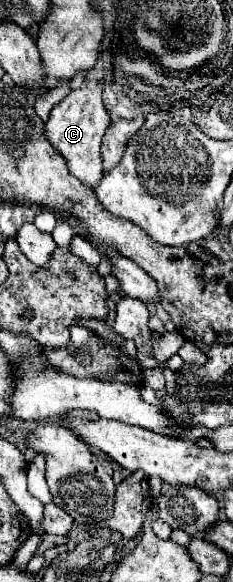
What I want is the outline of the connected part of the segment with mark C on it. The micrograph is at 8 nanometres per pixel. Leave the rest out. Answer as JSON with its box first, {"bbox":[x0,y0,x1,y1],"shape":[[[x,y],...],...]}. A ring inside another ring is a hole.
{"bbox":[45,61,109,187],"shape":[[[99,61],[95,65],[93,71],[89,71],[85,75],[85,83],[81,85],[81,89],[71,91],[61,103],[57,103],[51,113],[49,119],[45,121],[45,137],[47,141],[63,155],[63,159],[67,161],[67,169],[73,177],[77,177],[81,183],[85,183],[87,187],[97,187],[101,175],[101,139],[109,127],[109,113],[103,107],[101,101],[101,83],[103,83],[103,63]]]}

